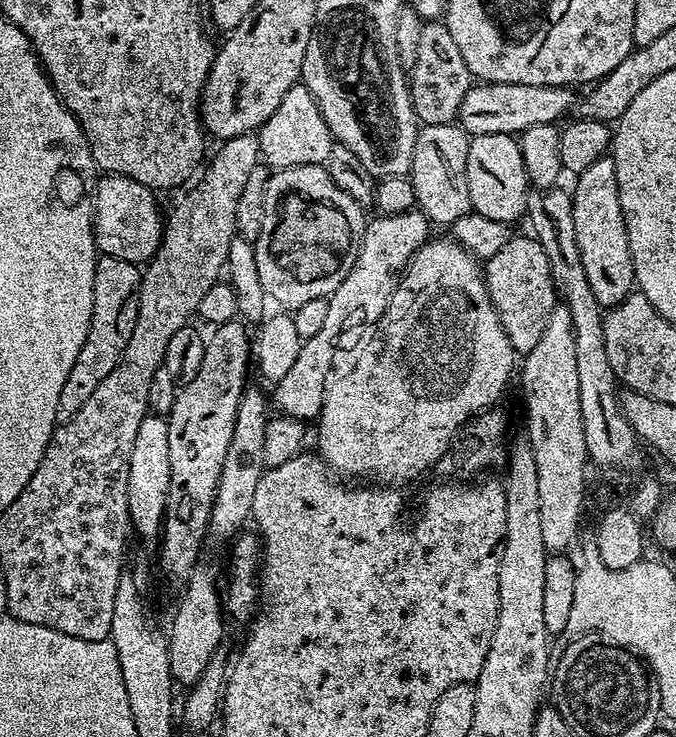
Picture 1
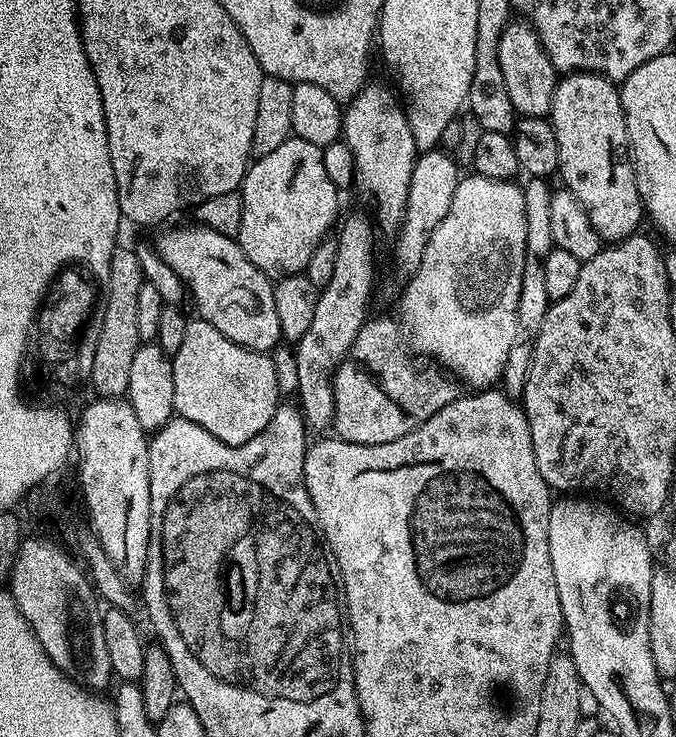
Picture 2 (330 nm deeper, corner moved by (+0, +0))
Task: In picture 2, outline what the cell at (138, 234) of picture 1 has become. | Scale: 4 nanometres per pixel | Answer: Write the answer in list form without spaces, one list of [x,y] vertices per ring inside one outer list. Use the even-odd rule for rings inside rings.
[[[191,222],[185,228],[172,228],[169,232],[164,232],[160,236],[160,241],[154,244],[155,251],[178,274],[183,278],[185,285],[190,289],[190,296],[196,299],[196,304],[201,308],[203,319],[214,325],[222,334],[228,338],[246,346],[253,348],[256,352],[273,351],[272,347],[276,343],[281,343],[280,323],[278,322],[278,310],[274,302],[276,293],[273,281],[240,248],[239,243],[233,237],[220,234],[218,230],[208,228],[199,222]]]

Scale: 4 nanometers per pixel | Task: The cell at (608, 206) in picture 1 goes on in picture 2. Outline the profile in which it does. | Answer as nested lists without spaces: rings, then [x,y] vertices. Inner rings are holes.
[[[568,74],[556,85],[556,93],[552,99],[550,123],[558,138],[560,151],[560,171],[558,173],[563,187],[578,198],[580,205],[586,210],[590,222],[605,241],[625,240],[633,235],[645,219],[644,202],[638,194],[636,185],[636,169],[630,159],[628,127],[624,121],[624,111],[620,101],[619,87],[607,76],[595,74]]]

